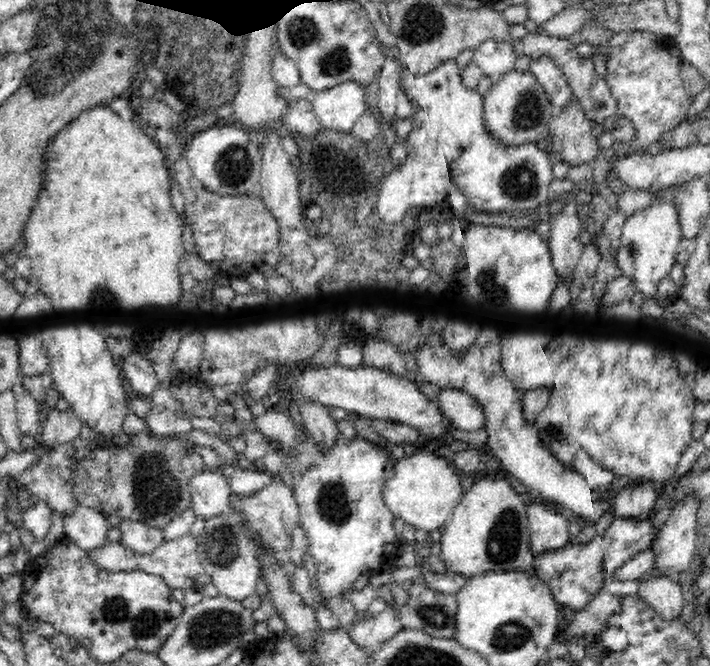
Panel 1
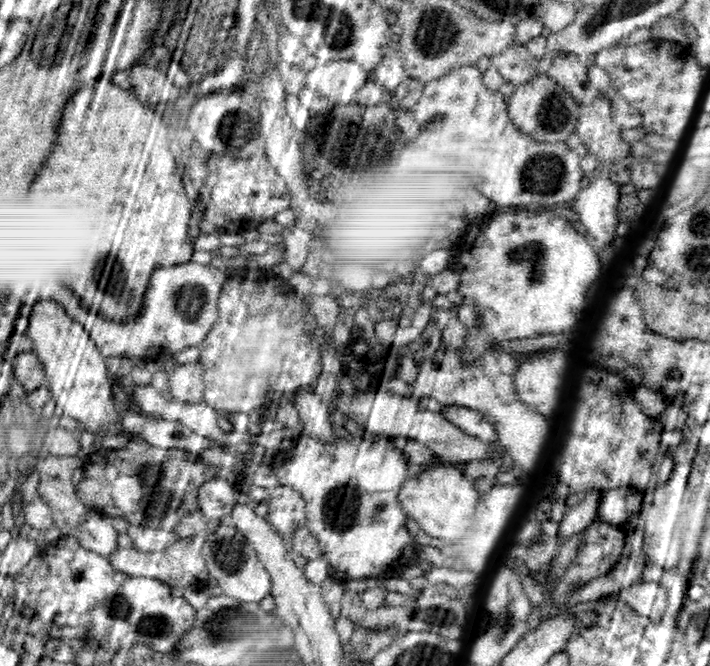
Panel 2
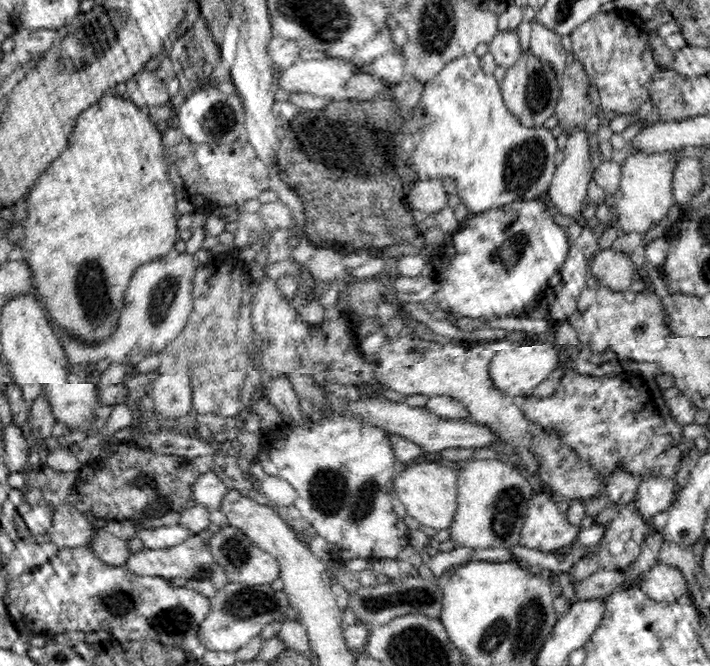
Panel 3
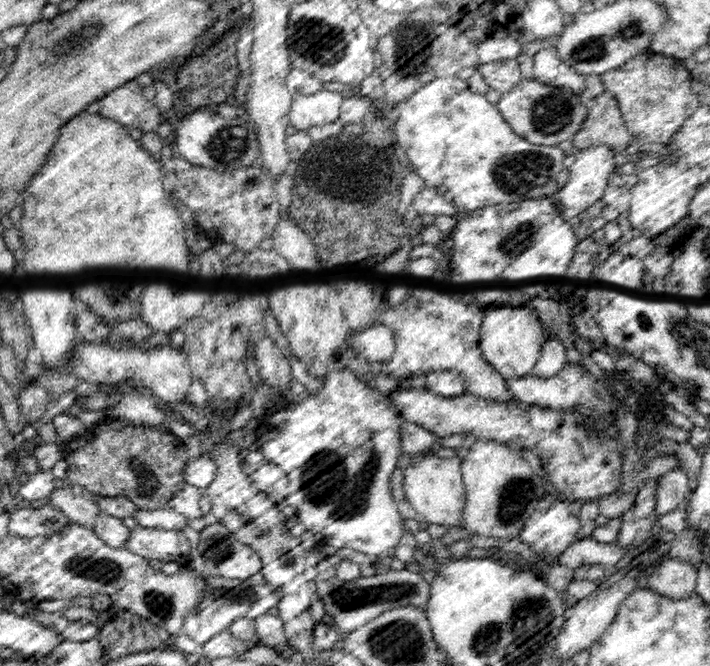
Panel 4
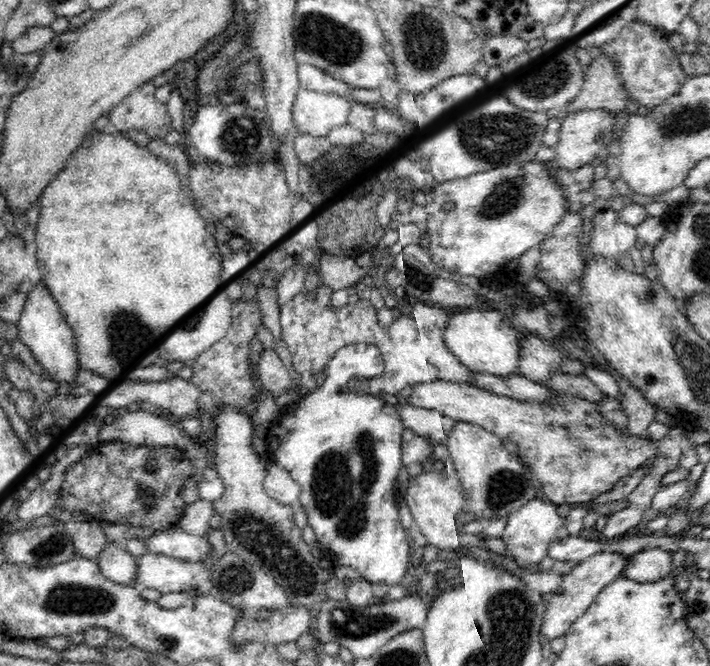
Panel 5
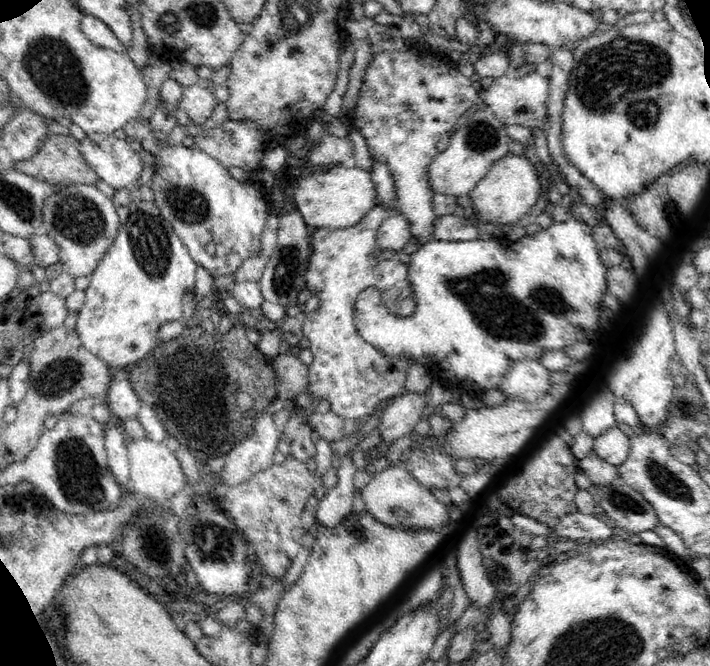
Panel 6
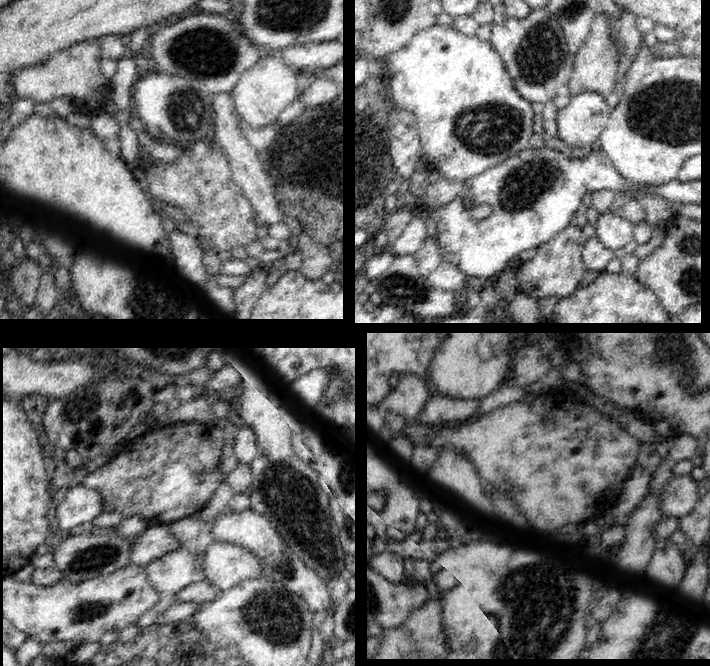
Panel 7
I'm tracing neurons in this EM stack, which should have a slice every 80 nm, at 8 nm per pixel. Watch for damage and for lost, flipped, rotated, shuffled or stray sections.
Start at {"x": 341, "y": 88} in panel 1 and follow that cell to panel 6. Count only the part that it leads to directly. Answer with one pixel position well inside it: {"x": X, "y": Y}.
{"x": 156, "y": 470}

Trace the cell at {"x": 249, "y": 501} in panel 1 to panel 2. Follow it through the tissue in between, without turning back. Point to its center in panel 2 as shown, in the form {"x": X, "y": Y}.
{"x": 287, "y": 512}

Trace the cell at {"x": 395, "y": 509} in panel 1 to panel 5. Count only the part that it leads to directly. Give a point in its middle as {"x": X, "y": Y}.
{"x": 435, "y": 503}

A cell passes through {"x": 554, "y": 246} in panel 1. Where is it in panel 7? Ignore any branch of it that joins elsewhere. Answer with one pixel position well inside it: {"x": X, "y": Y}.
{"x": 577, "y": 126}

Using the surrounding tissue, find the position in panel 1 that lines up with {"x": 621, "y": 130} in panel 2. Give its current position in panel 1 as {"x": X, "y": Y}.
{"x": 599, "y": 125}

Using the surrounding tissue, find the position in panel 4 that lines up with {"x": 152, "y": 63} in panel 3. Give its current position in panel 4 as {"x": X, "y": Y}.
{"x": 140, "y": 77}

